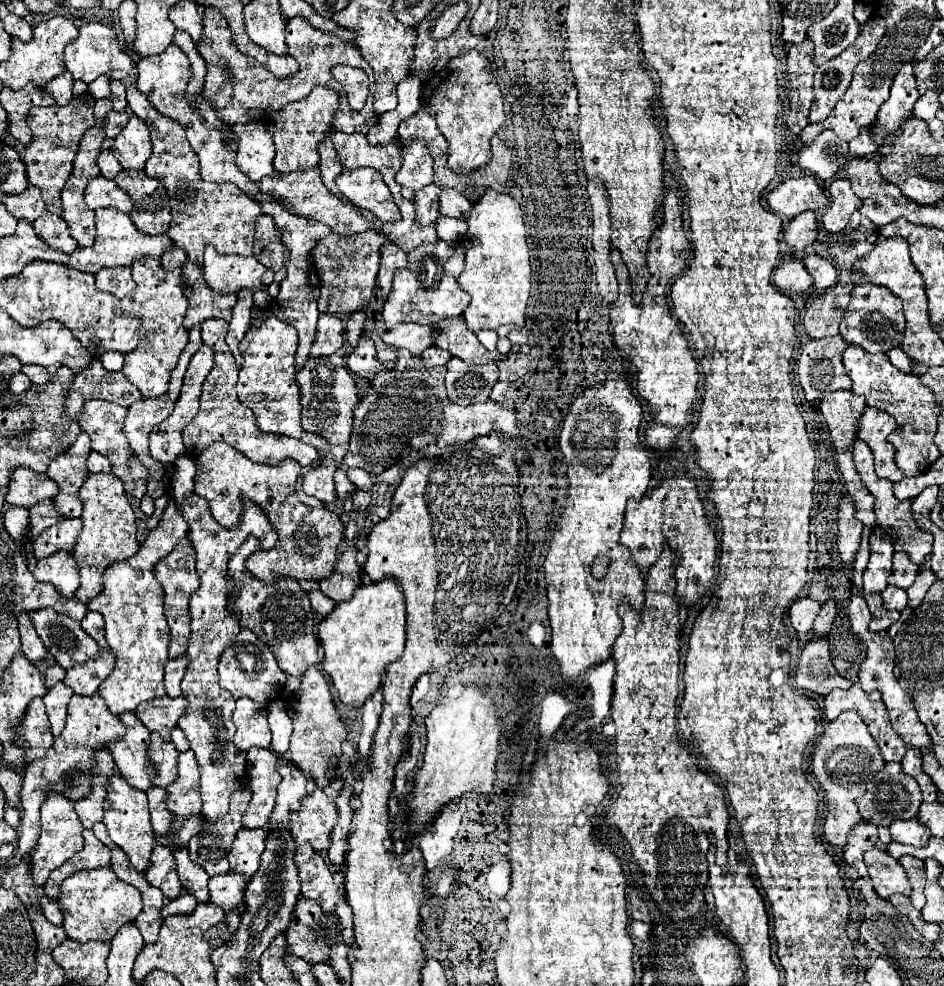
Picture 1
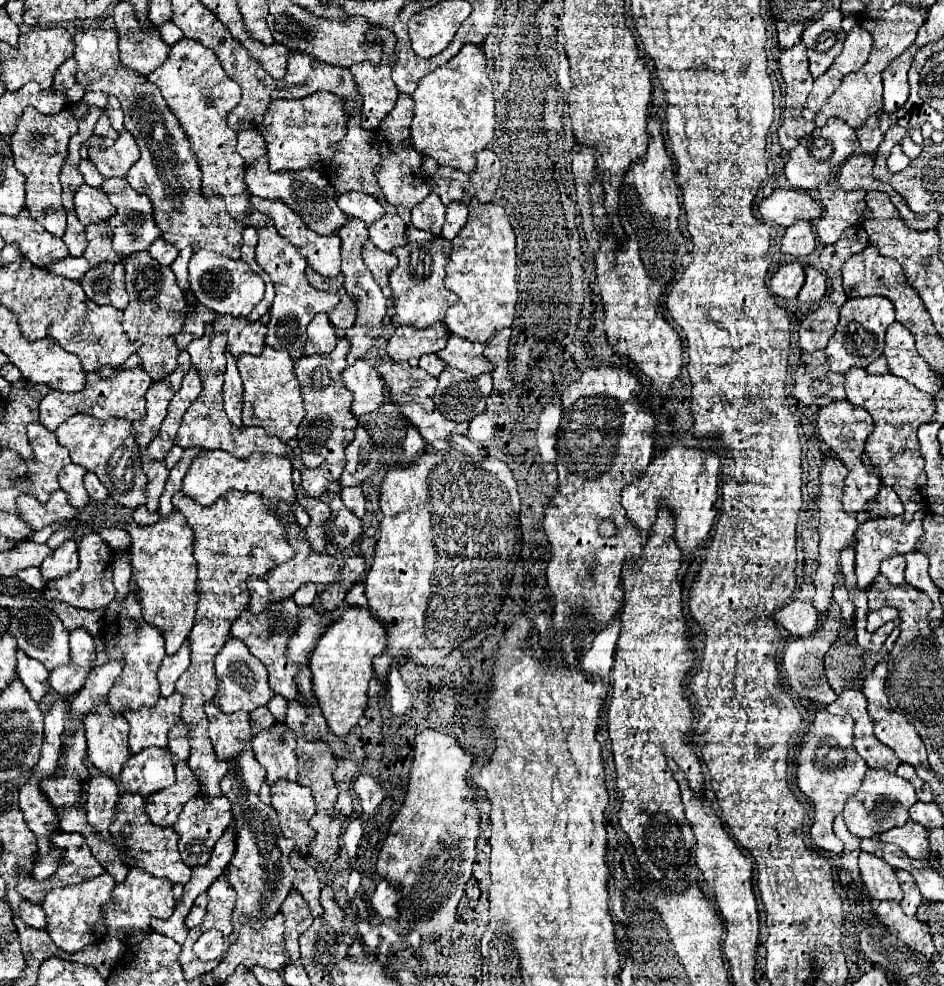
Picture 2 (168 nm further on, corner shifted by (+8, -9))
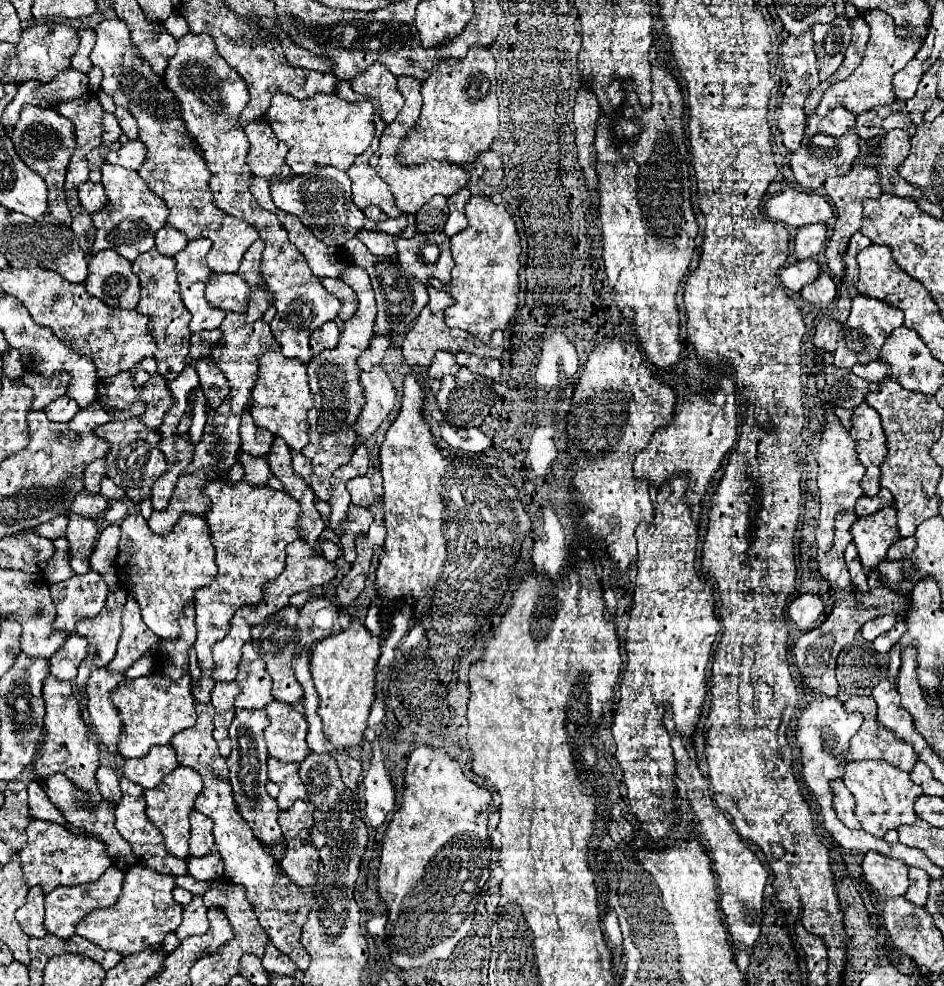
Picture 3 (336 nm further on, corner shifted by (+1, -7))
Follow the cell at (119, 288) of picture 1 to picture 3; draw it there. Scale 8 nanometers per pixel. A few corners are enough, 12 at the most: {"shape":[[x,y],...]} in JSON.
{"shape":[[115,250],[89,260],[85,290],[113,308],[135,308],[139,280]]}

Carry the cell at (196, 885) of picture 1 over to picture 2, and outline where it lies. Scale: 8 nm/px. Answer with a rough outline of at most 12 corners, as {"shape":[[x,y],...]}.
{"shape":[[140,794],[120,796],[110,832],[130,866],[186,884],[178,834],[154,826]]}

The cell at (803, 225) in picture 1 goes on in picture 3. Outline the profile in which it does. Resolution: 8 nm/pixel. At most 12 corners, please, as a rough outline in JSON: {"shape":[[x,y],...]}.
{"shape":[[825,224],[797,228],[797,260],[815,258],[827,240]]}

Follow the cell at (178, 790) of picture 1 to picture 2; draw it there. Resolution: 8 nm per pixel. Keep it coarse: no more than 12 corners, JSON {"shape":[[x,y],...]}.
{"shape":[[186,762],[176,782],[144,798],[156,826],[172,826],[200,792]]}

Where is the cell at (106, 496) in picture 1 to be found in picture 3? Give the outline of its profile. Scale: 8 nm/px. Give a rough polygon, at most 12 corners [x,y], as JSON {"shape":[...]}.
{"shape":[[103,576],[51,584],[57,628],[73,634],[75,622],[105,606]]}

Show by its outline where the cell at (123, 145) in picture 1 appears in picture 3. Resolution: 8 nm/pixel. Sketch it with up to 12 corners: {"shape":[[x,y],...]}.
{"shape":[[129,140],[105,162],[137,170],[147,154],[141,140]]}

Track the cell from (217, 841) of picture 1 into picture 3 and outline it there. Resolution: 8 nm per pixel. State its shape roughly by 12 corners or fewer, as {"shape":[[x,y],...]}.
{"shape":[[197,810],[191,822],[189,854],[207,856],[215,848],[213,822]]}

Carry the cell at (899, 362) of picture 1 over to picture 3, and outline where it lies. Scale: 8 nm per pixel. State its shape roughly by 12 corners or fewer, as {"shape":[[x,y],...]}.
{"shape":[[885,360],[853,366],[853,372],[867,382],[881,382],[889,376]]}

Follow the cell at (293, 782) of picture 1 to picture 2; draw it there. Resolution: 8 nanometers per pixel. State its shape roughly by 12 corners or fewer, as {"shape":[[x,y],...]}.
{"shape":[[286,724],[252,736],[266,782],[296,780],[296,734]]}

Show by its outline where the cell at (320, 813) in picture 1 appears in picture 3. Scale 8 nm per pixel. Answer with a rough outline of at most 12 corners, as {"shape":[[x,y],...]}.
{"shape":[[269,758],[269,780],[281,792],[279,810],[309,800],[297,776],[297,764]]}

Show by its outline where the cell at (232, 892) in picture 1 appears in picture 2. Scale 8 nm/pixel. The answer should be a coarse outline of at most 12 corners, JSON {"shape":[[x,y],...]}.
{"shape":[[208,894],[196,898],[186,928],[196,928],[206,914]]}

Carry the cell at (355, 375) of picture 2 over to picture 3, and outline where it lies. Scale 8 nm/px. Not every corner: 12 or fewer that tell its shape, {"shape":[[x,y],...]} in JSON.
{"shape":[[377,364],[359,372],[365,406],[357,442],[379,428],[395,404],[389,376]]}

